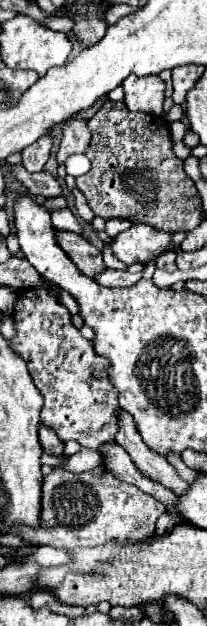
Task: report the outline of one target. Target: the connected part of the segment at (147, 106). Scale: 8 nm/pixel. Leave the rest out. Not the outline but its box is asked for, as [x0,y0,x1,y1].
[123,75,165,115]

